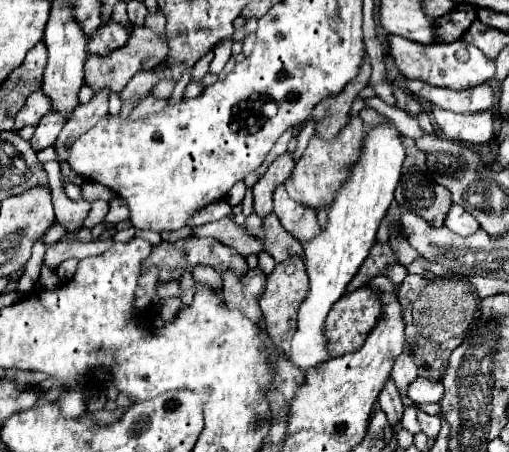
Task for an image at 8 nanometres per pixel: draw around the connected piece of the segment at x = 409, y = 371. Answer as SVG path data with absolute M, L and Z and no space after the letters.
M405 349L405 353L401 353L401 357L397 357L395 365L393 365L393 371L391 371L391 377L395 381L395 385L399 387L401 391L401 397L403 397L403 403L405 405L411 405L411 401L407 399L407 385L417 377L417 365L415 365L415 357L409 349Z

